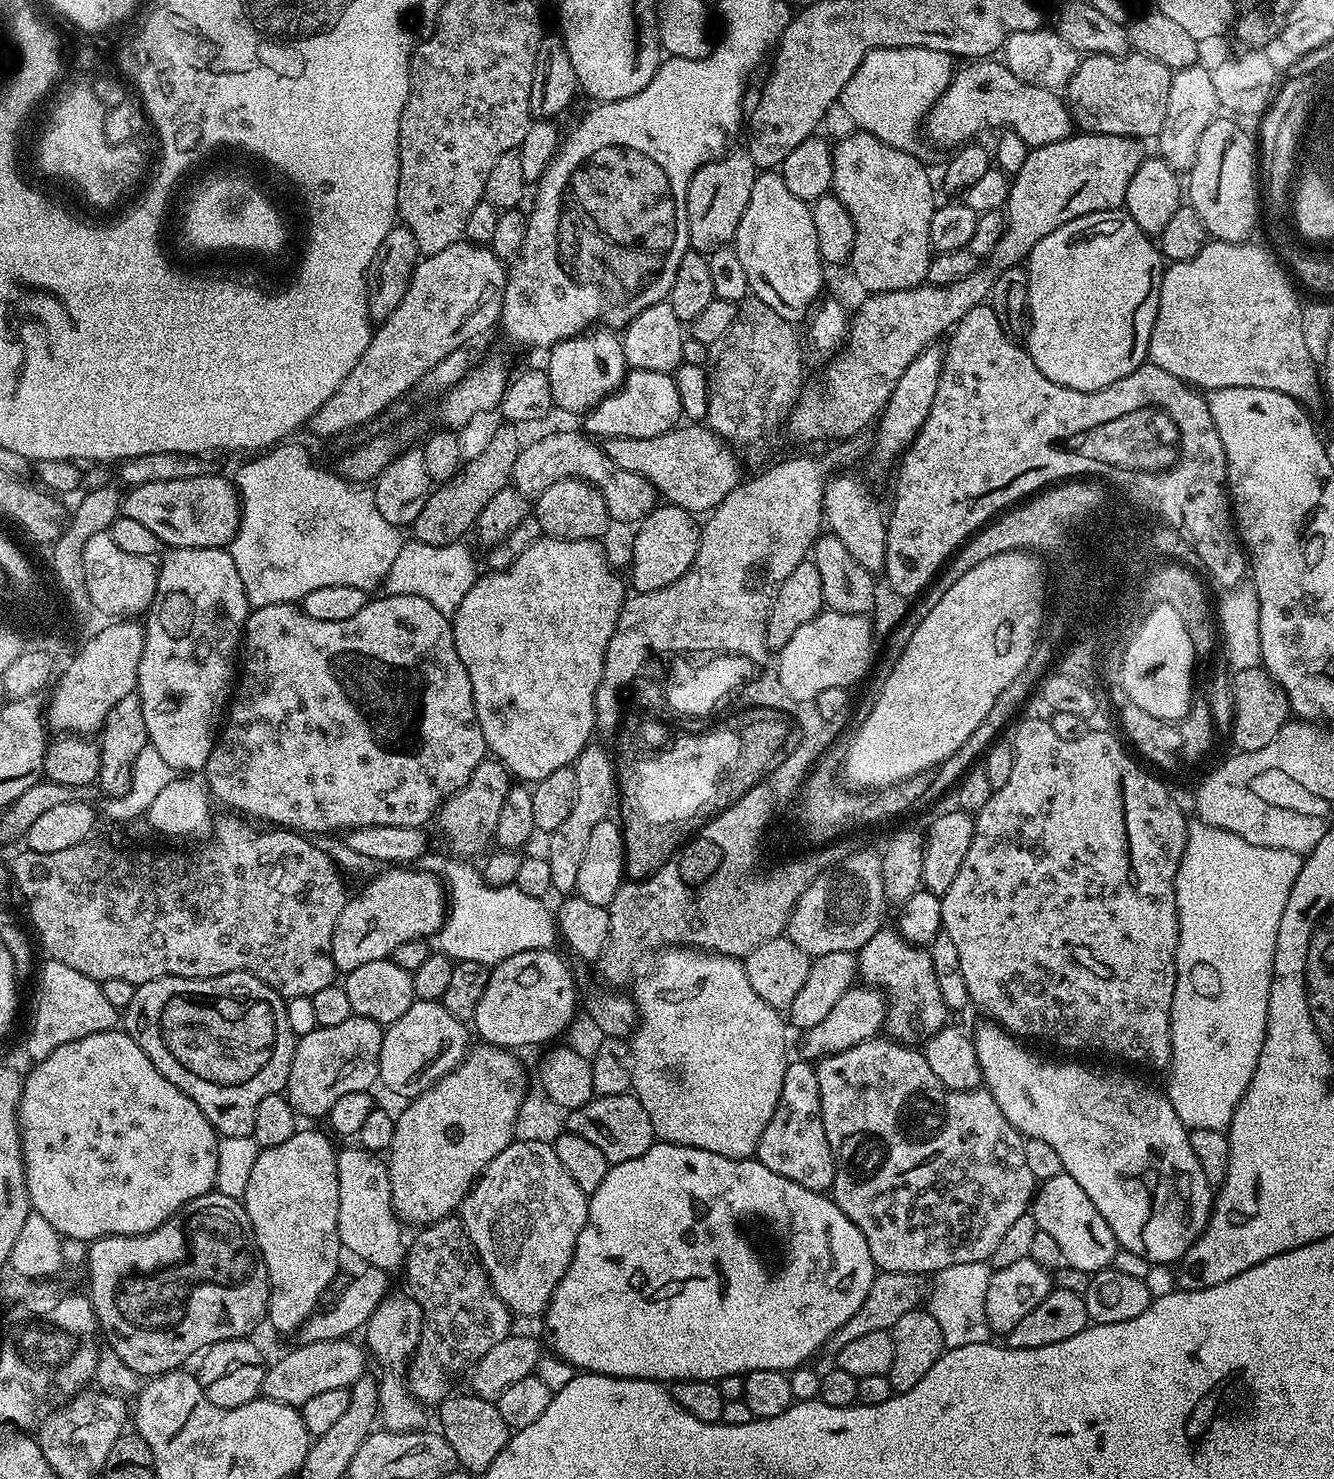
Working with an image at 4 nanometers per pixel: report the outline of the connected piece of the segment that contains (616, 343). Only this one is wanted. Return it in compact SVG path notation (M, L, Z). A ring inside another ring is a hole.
M600 326L595 330L585 330L578 336L571 336L559 340L557 344L547 349L548 365L548 394L553 405L556 404L564 412L577 412L583 414L593 408L598 402L605 400L608 395L616 391L624 383L624 377L629 371L628 363L624 357L624 341L615 331Z

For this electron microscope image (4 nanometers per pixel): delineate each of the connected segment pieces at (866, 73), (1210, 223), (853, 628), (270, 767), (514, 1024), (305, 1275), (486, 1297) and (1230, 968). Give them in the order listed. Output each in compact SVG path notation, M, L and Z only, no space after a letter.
M879 48L866 54L850 82L846 82L838 102L846 106L850 118L854 118L857 129L874 134L879 140L895 148L912 150L915 149L916 131L918 133L921 131L929 108L936 103L936 99L952 81L953 71L953 57L946 55L945 52L925 48Z
M1217 118L1210 122L1199 139L1197 160L1186 172L1187 203L1198 210L1198 218L1202 218L1212 240L1225 240L1231 244L1247 241L1256 228L1256 148L1247 130L1235 122L1240 123L1232 118Z
M822 610L810 622L806 622L778 650L780 661L774 664L774 671L778 678L782 678L782 687L790 693L790 698L801 702L812 702L822 690L834 690L835 688L851 689L852 684L856 684L860 679L869 675L870 669L874 663L872 656L872 624L868 616L859 616L858 614L842 614L831 610Z
M380 594L377 600L376 597L369 599L368 604L362 606L362 610L358 610L358 614L354 614L354 618L346 618L343 622L318 622L318 618L310 618L310 614L306 614L303 607L297 606L296 604L275 604L274 606L262 606L261 608L254 608L249 611L248 620L244 624L242 667L239 669L238 683L234 688L234 699L227 709L226 719L219 729L212 753L210 753L209 760L203 768L202 776L206 781L206 787L209 793L215 799L217 796L228 807L225 809L231 810L236 814L243 814L248 818L255 818L257 821L265 820L268 823L265 825L275 826L280 830L291 830L301 834L313 834L312 832L336 832L339 828L342 828L341 830L349 830L366 826L408 826L418 828L427 825L427 820L429 823L435 817L436 813L440 811L441 804L450 799L455 792L462 790L462 786L466 786L466 782L470 782L470 774L474 774L474 770L478 770L478 766L486 759L487 752L488 743L485 742L482 730L476 721L474 698L472 697L472 687L470 686L470 674L466 674L466 666L462 666L462 658L458 658L458 650L454 646L451 619L439 613L424 598Z
M551 947L514 954L489 971L486 991L474 1017L479 1039L496 1048L521 1050L567 1033L578 1012L576 984L564 960Z
M298 1130L286 1142L281 1142L278 1146L261 1148L258 1158L254 1162L254 1170L250 1170L250 1182L246 1182L246 1190L242 1197L242 1203L246 1214L252 1223L252 1232L256 1236L256 1247L259 1248L264 1265L268 1271L268 1315L267 1323L272 1323L272 1328L276 1332L299 1333L300 1327L317 1311L320 1295L332 1284L332 1279L336 1276L336 1271L340 1268L340 1256L342 1249L340 1246L340 1235L338 1234L338 1166L336 1165L337 1149L332 1148L332 1144L320 1132L304 1132Z
M458 1218L440 1220L419 1229L416 1237L411 1237L406 1248L407 1291L418 1302L424 1315L424 1328L421 1330L420 1344L407 1365L407 1386L413 1397L425 1406L439 1405L452 1391L452 1379L460 1371L467 1369L486 1354L493 1346L498 1346L513 1331L513 1313L502 1302L502 1298L492 1289L484 1268L480 1265L476 1251L472 1249L464 1223Z
M1203 822L1189 827L1186 850L1180 859L1176 875L1176 905L1178 906L1178 946L1176 947L1176 985L1174 1002L1170 1006L1170 1042L1172 1043L1172 1063L1166 1095L1174 1114L1191 1130L1218 1130L1224 1132L1234 1118L1234 1110L1246 1094L1258 1066L1258 1054L1262 1054L1264 1039L1268 1033L1268 1007L1270 1006L1270 986L1274 974L1274 950L1278 946L1278 922L1282 922L1282 910L1290 898L1290 890L1304 865L1304 856L1294 850L1278 850L1266 846L1254 846L1246 838L1238 838L1229 828L1215 828Z

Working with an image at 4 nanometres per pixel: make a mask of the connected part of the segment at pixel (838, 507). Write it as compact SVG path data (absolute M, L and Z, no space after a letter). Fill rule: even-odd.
M833 475L828 481L824 491L824 519L831 535L838 537L846 545L846 550L850 550L850 555L856 559L861 566L866 566L874 574L883 573L884 558L886 556L886 523L885 509L880 509L880 504L868 493L868 488L856 476L836 476Z

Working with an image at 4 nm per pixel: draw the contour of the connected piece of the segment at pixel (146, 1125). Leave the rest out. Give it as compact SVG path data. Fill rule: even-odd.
M123 1030L99 1032L98 1034L86 1034L86 1038L78 1038L78 1042L66 1042L66 1046L58 1046L50 1058L35 1061L31 1065L28 1076L23 1077L24 1085L20 1095L20 1141L22 1142L22 1154L24 1155L24 1177L26 1178L26 1190L31 1211L42 1214L54 1230L62 1238L72 1240L84 1240L91 1242L101 1240L104 1236L141 1236L147 1232L153 1232L158 1226L162 1226L173 1214L186 1202L194 1198L204 1196L213 1191L216 1186L218 1174L218 1146L221 1137L210 1126L206 1114L194 1106L194 1102L174 1082L162 1078L158 1074L158 1066L146 1058L146 1050L134 1042L128 1033Z

